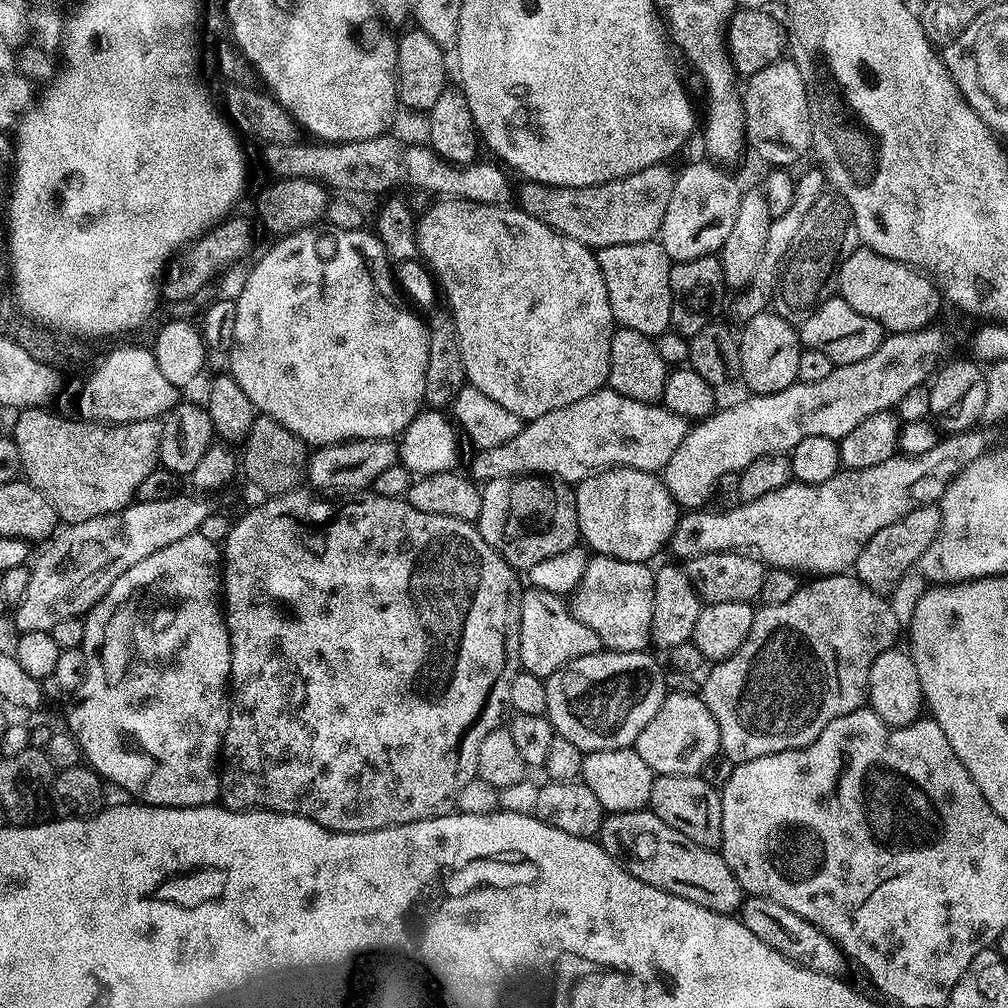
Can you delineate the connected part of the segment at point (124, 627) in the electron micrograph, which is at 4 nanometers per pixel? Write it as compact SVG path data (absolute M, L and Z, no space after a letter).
M200 531L192 532L186 538L178 538L178 542L170 542L170 546L162 546L162 550L158 550L154 554L150 554L150 558L142 558L142 562L134 562L134 566L130 566L130 570L126 570L126 574L122 574L114 582L114 586L110 586L110 590L106 590L106 594L97 604L91 608L86 614L86 651L88 653L88 669L86 670L86 678L82 682L82 686L71 697L72 705L68 708L68 724L67 731L71 732L80 743L80 750L83 759L87 761L91 768L98 773L107 783L122 786L122 790L126 790L132 796L133 801L141 804L152 804L155 808L198 808L205 804L216 804L220 798L220 773L218 771L218 761L222 756L222 738L226 734L226 726L228 725L228 705L230 703L230 677L232 675L232 639L228 633L228 621L222 611L222 552L214 542L210 542L210 538L202 538Z

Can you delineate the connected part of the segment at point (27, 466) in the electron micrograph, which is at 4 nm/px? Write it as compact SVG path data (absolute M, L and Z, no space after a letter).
M47 407L21 408L15 413L16 425L10 429L12 441L18 446L18 458L23 479L34 486L54 506L57 517L65 525L86 522L95 516L121 512L136 500L142 478L150 474L160 462L159 419L130 422L129 424L105 424L83 418L67 420Z

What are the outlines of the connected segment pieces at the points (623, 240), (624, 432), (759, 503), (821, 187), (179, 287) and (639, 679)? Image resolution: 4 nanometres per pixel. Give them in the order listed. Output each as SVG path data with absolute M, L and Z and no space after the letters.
M667 163L646 166L646 170L638 174L581 188L524 180L517 192L515 189L514 200L516 196L520 211L530 214L530 218L538 218L538 222L550 226L550 230L574 238L574 242L582 242L593 250L656 240L676 180L668 167Z
M605 386L594 394L586 394L586 398L578 398L578 402L570 402L570 406L562 406L562 410L550 410L550 414L542 414L542 418L527 421L520 432L510 438L510 442L477 451L472 460L470 475L477 482L487 482L503 476L537 474L560 482L579 482L597 470L609 468L637 468L643 472L659 473L666 462L670 462L670 454L682 446L682 438L686 438L689 427L689 421L659 403L638 402Z
M965 430L962 432L953 432L951 434L945 435L941 440L938 441L934 445L934 447L930 450L926 450L926 454L918 454L917 456L905 456L903 454L897 454L890 457L886 462L878 462L878 466L866 466L865 468L844 468L843 470L836 472L834 474L834 478L830 478L826 482L822 482L821 484L801 484L799 482L793 482L787 484L786 486L782 486L782 490L770 490L770 494L762 494L762 498L754 498L753 500L746 500L740 503L737 503L735 506L737 508L732 508L729 512L708 512L709 510L688 510L681 515L679 522L676 524L676 529L674 530L674 534L672 535L670 541L670 552L672 548L672 552L676 556L684 556L683 558L691 558L694 556L701 556L702 554L710 554L711 552L739 552L741 554L754 554L756 559L763 560L765 565L768 568L785 568L787 572L795 572L797 574L803 574L803 572L812 572L813 577L818 576L834 576L837 574L844 574L849 571L855 565L856 559L858 558L858 554L862 554L862 550L866 546L866 542L870 538L874 538L874 534L878 534L878 530L886 530L886 526L891 526L893 522L898 522L902 518L906 518L906 514L910 514L910 510L918 510L924 504L936 504L939 501L940 495L946 490L946 486L949 482L955 478L962 470L966 470L966 466L970 466L970 462L974 462L974 458L978 458L982 453L986 450L986 444L984 444L984 436L980 432L976 432L977 430Z
M812 166L809 172L804 172L796 180L796 189L794 190L794 202L790 202L790 210L786 214L774 216L770 226L770 234L766 238L766 250L762 254L762 262L758 262L758 270L754 270L754 276L750 278L748 285L739 289L736 301L732 304L732 312L737 316L740 322L754 318L760 312L773 303L774 297L778 292L780 282L780 270L787 257L788 249L791 248L794 238L798 238L798 229L802 227L802 218L810 211L810 206L818 197L825 195L826 181L824 173L819 167Z
M239 214L233 215L204 233L199 240L193 240L169 263L162 277L162 296L172 304L180 304L191 296L196 296L219 272L235 266L239 260L244 260L252 252L252 243L256 236L252 233L252 224L243 220Z
M601 650L592 656L583 656L571 660L564 668L560 668L546 680L546 713L552 723L555 735L566 738L566 742L574 742L585 754L602 750L618 750L633 747L642 734L646 722L658 714L662 706L666 689L664 687L665 669L654 657L643 652L614 652Z

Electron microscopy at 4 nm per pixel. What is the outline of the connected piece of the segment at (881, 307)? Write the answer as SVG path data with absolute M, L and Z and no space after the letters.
M857 246L854 254L850 254L850 258L846 258L846 262L842 262L838 295L846 302L850 302L850 306L854 306L854 310L858 310L858 314L866 314L866 318L874 318L874 322L878 322L892 334L917 332L920 328L929 327L935 321L932 319L935 318L940 304L942 305L942 297L936 285L923 272L909 268L902 262L894 262L863 246Z

